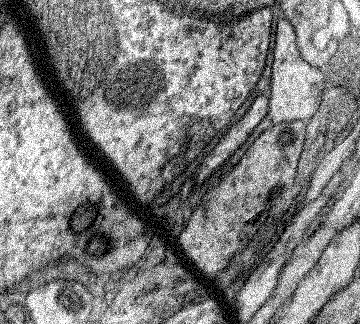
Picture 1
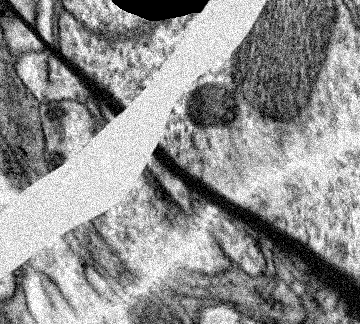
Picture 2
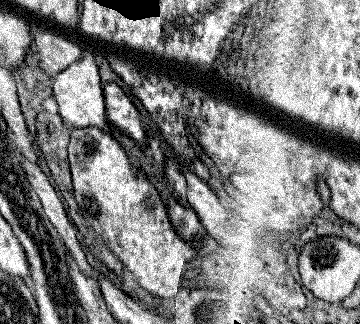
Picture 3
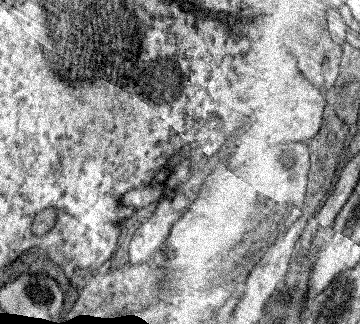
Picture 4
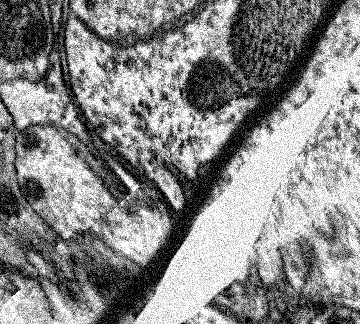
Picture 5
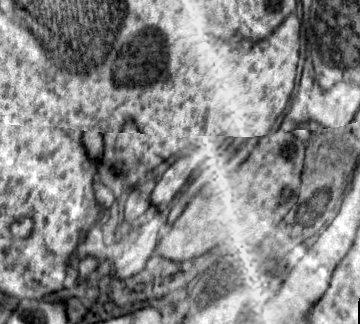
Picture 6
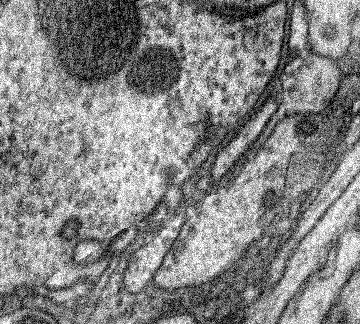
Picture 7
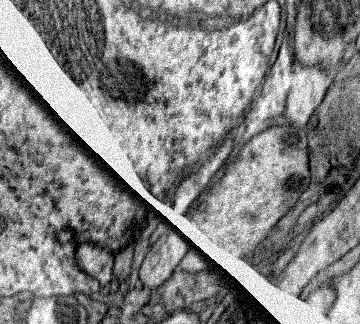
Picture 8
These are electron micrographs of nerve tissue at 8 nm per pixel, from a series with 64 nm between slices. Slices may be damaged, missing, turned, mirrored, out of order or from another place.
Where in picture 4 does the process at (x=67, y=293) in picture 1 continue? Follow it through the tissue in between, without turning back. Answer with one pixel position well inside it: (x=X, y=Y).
(x=30, y=302)

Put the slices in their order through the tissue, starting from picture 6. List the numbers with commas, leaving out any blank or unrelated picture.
6, 5, 8, 2, 7, 1, 4, 3

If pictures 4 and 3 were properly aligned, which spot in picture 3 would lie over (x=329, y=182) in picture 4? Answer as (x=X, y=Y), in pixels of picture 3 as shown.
(x=45, y=169)

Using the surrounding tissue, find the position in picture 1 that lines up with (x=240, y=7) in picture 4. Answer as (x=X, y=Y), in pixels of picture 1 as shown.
(x=227, y=4)

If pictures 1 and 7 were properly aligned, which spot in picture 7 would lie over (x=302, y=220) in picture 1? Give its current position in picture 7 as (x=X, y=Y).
(x=313, y=211)

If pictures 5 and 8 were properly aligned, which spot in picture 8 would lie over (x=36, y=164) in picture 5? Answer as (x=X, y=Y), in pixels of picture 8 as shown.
(x=291, y=161)

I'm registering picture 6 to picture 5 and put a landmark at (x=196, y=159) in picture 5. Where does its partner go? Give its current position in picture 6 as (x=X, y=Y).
(x=141, y=153)

